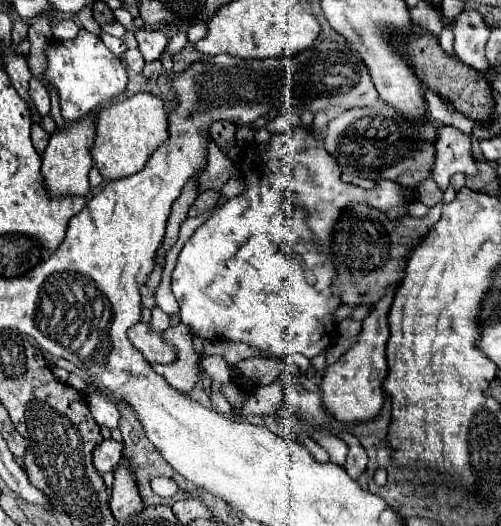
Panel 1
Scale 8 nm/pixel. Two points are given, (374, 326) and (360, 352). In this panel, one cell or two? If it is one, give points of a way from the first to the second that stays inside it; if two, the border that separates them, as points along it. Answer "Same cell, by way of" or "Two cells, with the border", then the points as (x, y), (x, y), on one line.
Same cell, by way of (371, 340)

